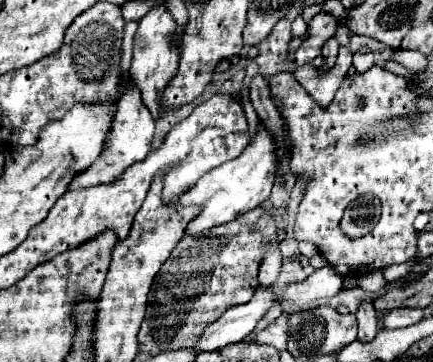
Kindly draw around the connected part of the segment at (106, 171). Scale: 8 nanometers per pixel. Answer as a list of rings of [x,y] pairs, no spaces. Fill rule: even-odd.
[[[131,88],[131,92],[123,92],[123,96],[119,96],[119,114],[113,120],[107,148],[97,158],[97,162],[91,164],[91,168],[87,172],[83,172],[83,176],[79,176],[79,180],[75,180],[75,184],[97,186],[97,184],[109,184],[111,180],[117,180],[131,164],[147,158],[147,154],[151,152],[153,130],[155,130],[155,120],[151,116],[151,112],[147,112],[145,104],[141,102],[141,92],[137,88]]]

